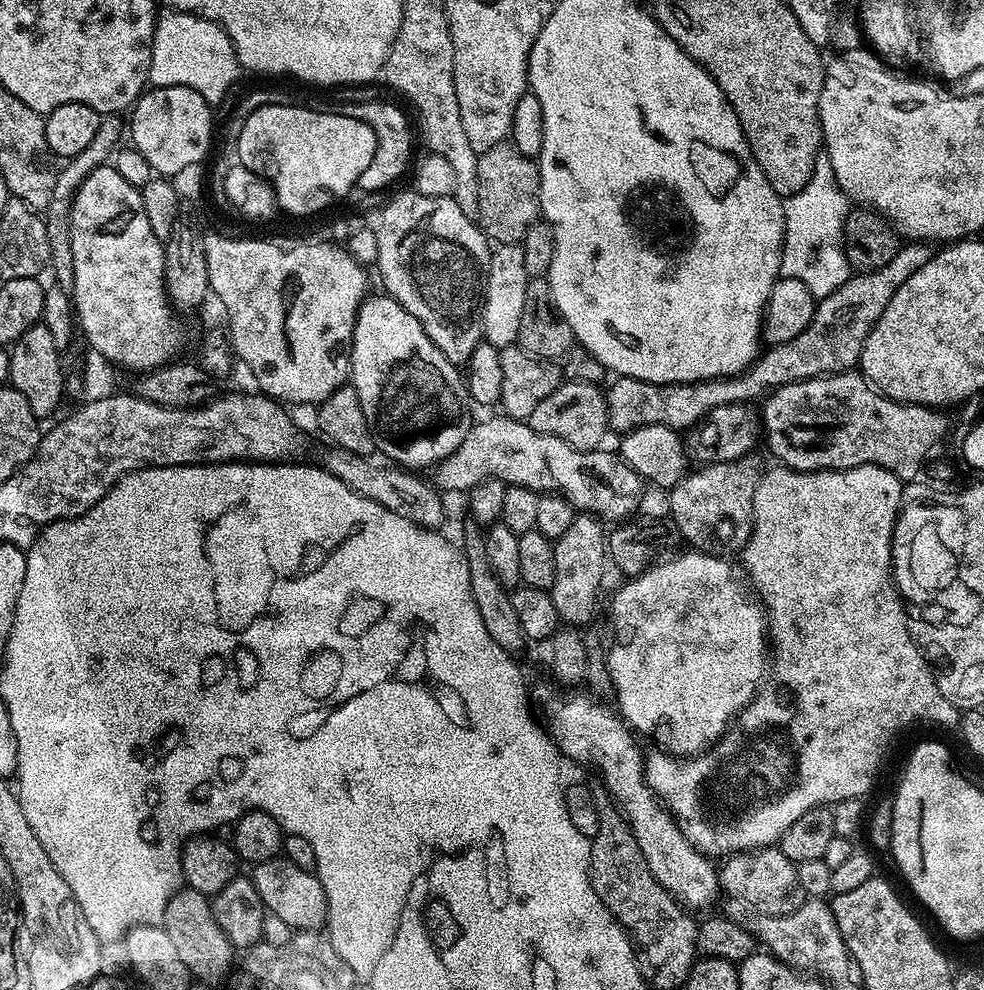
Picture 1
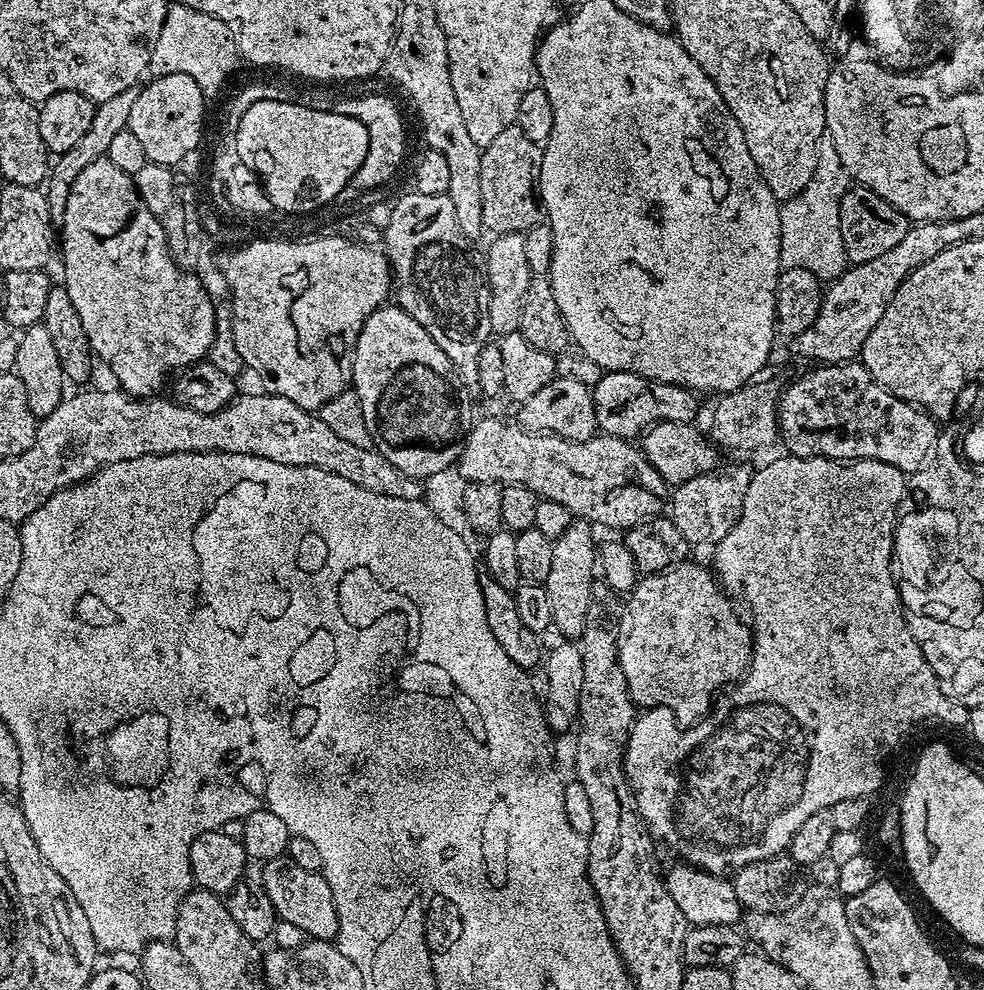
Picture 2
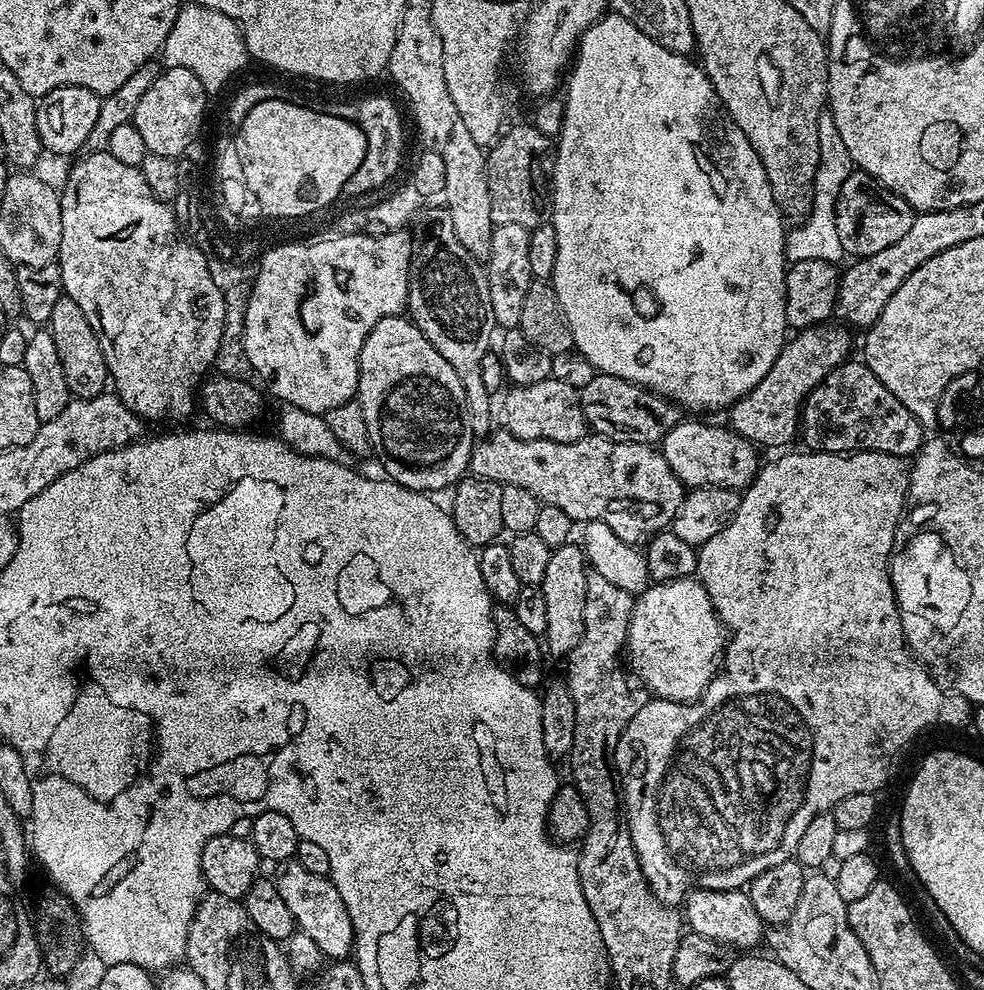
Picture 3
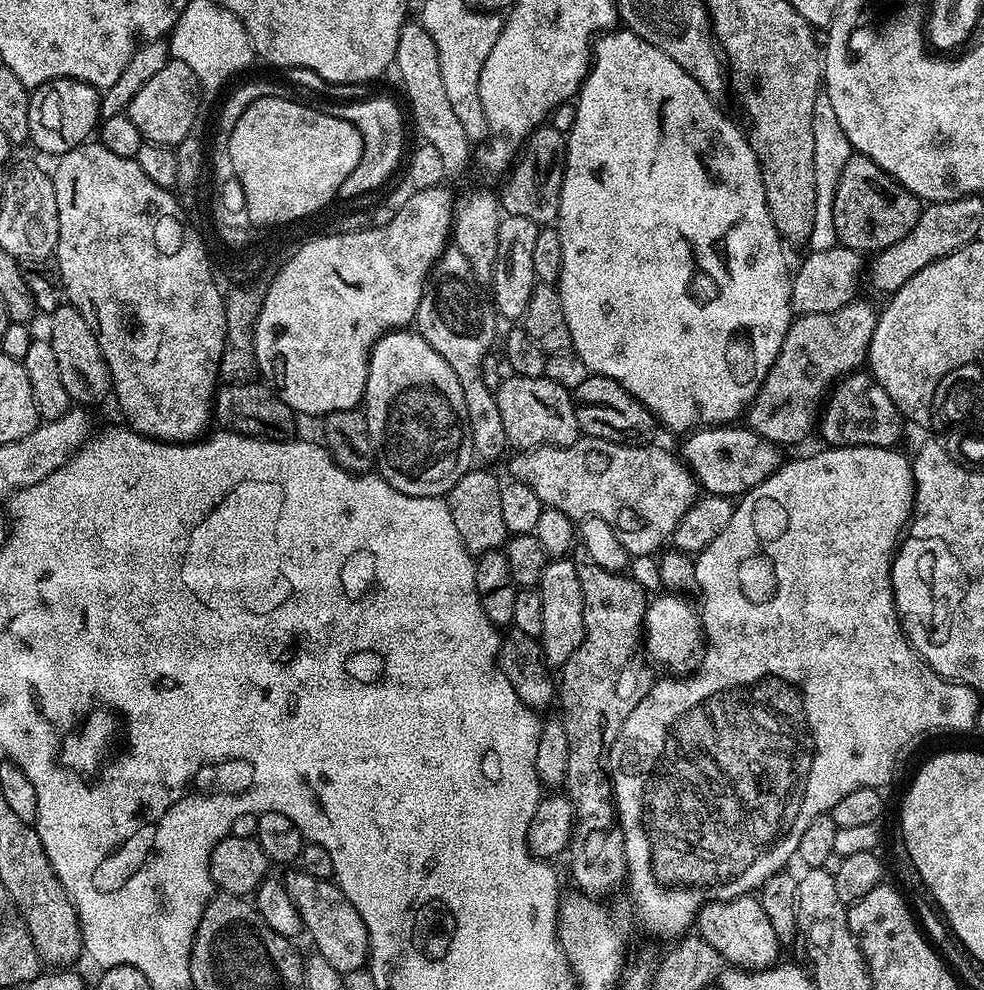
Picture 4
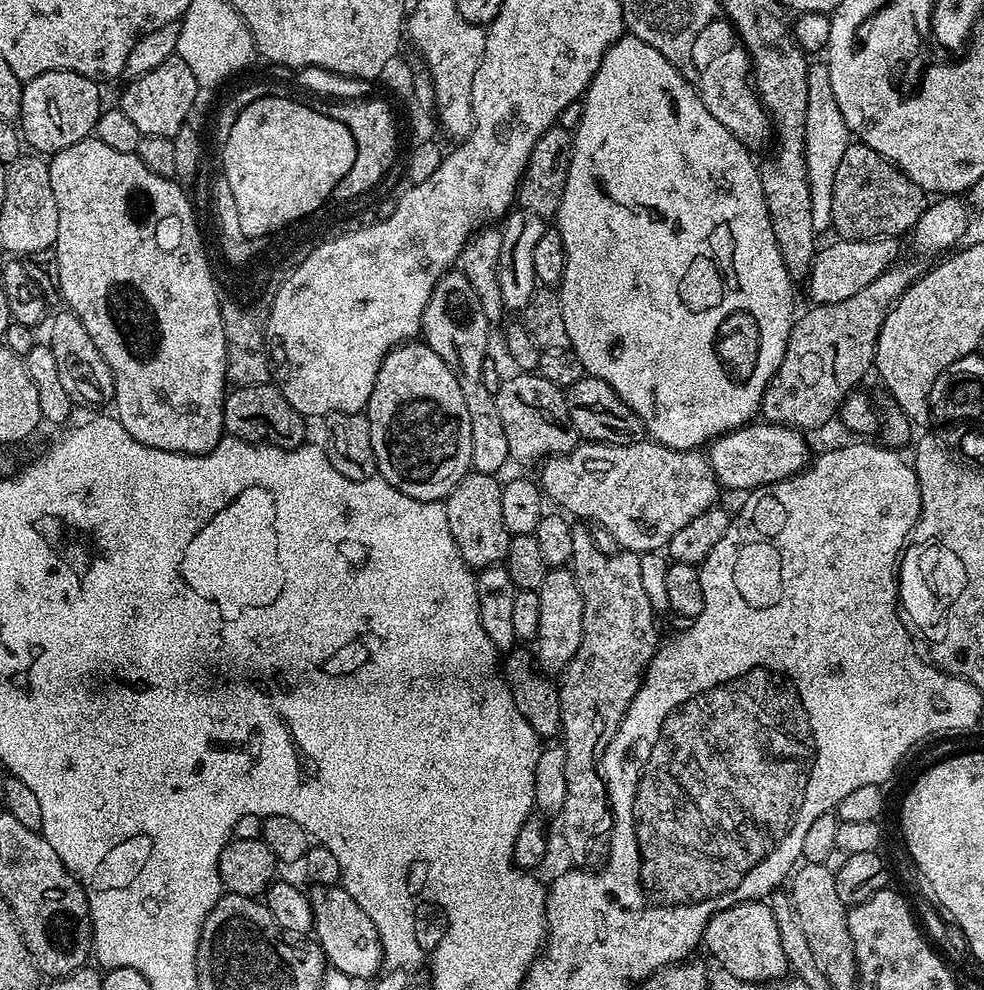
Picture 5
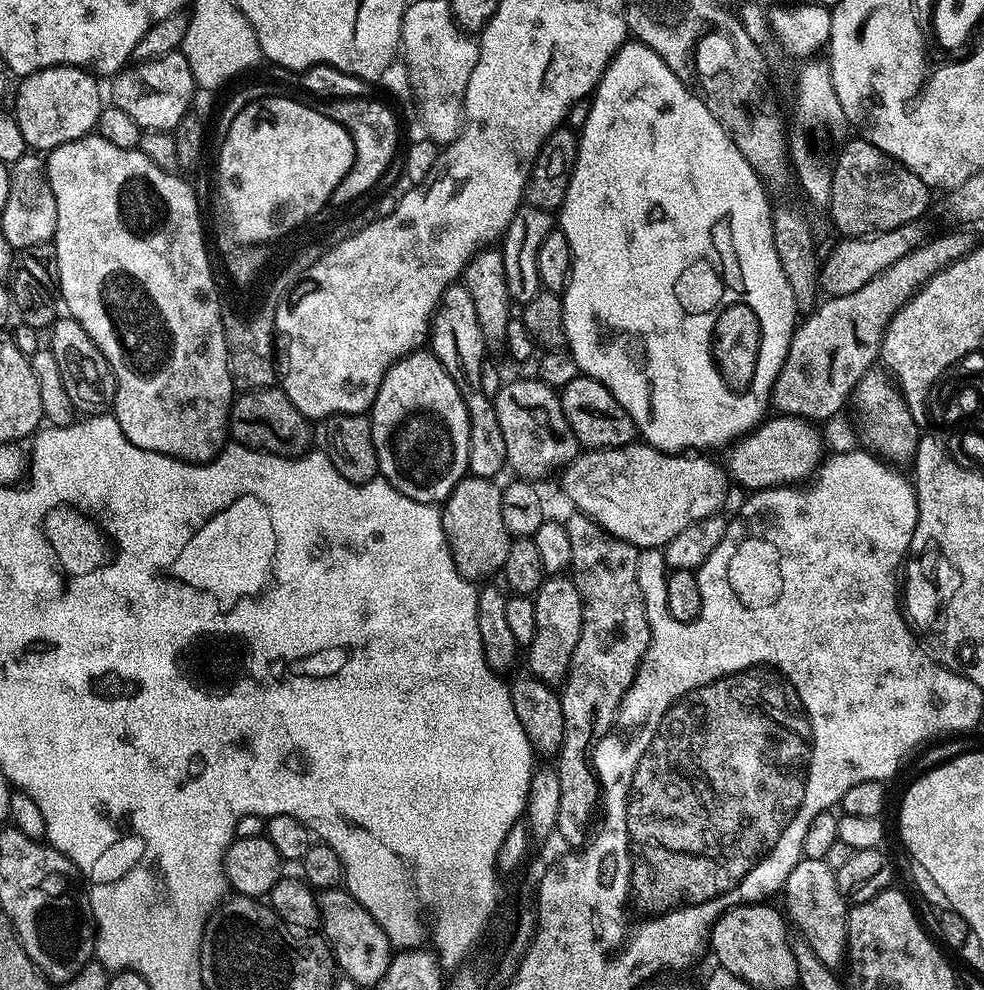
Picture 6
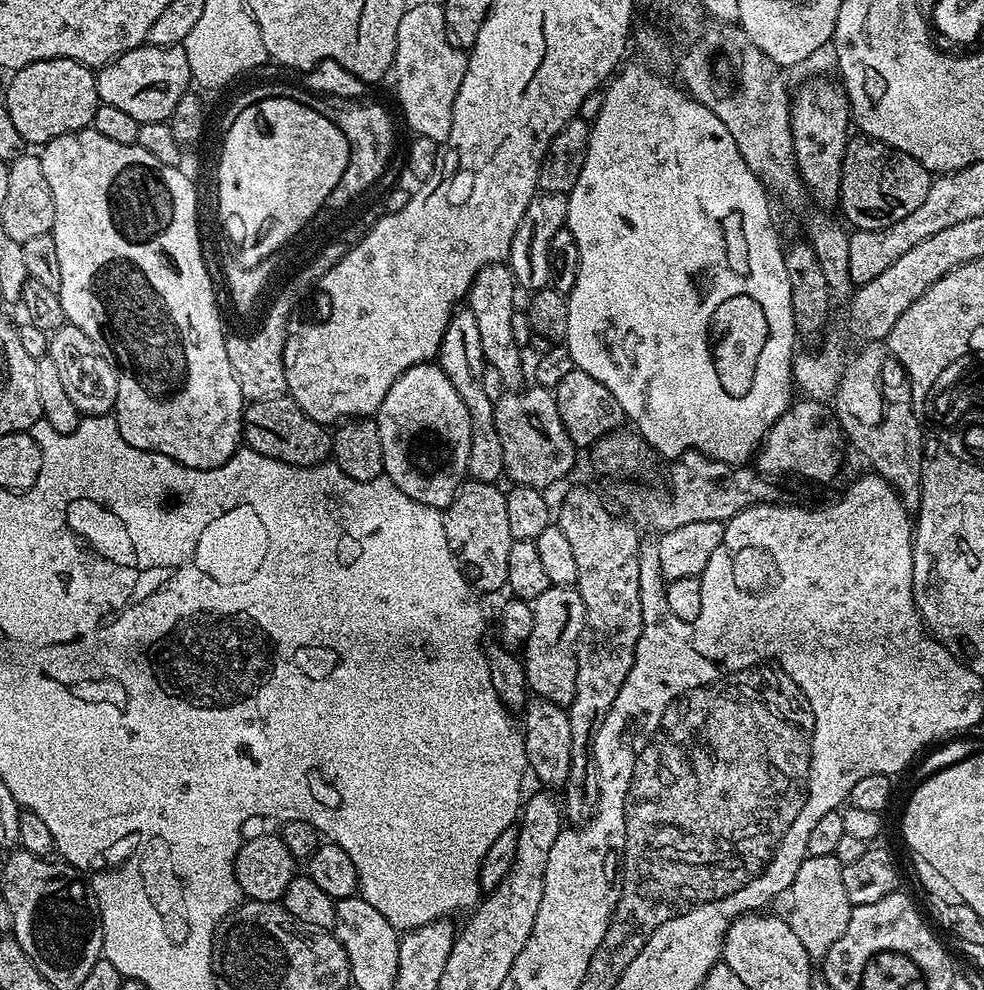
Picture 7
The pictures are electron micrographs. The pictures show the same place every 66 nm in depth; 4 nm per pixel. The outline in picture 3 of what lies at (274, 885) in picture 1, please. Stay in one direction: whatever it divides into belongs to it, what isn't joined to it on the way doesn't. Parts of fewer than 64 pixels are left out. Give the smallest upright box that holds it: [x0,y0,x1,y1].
[274,859,354,961]

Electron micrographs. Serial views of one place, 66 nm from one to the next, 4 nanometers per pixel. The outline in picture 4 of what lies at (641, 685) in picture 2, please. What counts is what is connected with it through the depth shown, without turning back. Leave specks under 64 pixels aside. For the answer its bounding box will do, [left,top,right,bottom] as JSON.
[643,594,706,674]

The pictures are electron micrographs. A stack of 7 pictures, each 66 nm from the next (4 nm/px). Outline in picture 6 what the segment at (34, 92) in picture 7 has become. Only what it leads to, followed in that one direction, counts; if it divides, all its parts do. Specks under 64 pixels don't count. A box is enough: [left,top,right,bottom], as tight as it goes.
[14,64,102,154]

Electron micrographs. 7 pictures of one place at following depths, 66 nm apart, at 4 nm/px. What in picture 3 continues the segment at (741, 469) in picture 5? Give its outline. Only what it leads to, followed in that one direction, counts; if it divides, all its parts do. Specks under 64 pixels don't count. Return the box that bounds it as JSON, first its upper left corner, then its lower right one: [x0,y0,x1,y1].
[662,418,762,490]

